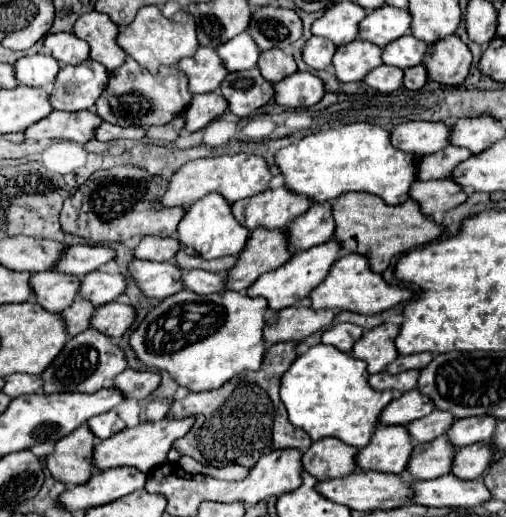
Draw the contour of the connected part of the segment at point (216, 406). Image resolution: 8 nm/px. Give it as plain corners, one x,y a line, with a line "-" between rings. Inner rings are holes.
277,342
265,354
261,370
241,372
217,390
191,392
183,400
175,400
167,414
169,418
197,418
189,436
179,438
175,442
175,448
201,464
217,468
223,468
227,464
251,468
263,454
281,448
299,448
301,452
307,452
311,446
309,436
297,426
289,424
285,406
279,398
281,376
297,358
295,346
295,342

